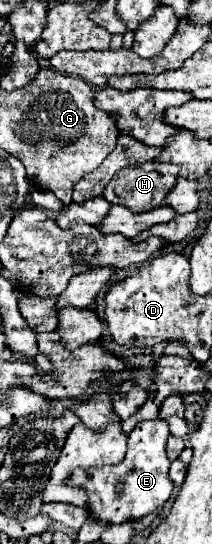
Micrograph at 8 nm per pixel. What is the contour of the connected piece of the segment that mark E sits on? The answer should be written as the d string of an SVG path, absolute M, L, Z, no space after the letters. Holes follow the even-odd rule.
M161 418L155 420L143 420L139 422L133 432L129 434L127 442L127 454L125 460L117 466L107 468L89 468L89 470L75 470L69 478L69 484L83 486L89 494L89 514L95 518L101 518L109 524L119 524L125 520L139 520L145 518L169 500L173 492L173 482L169 480L169 458L165 454L165 446L169 440L169 424ZM117 482L123 482L123 494L117 498L113 486Z

